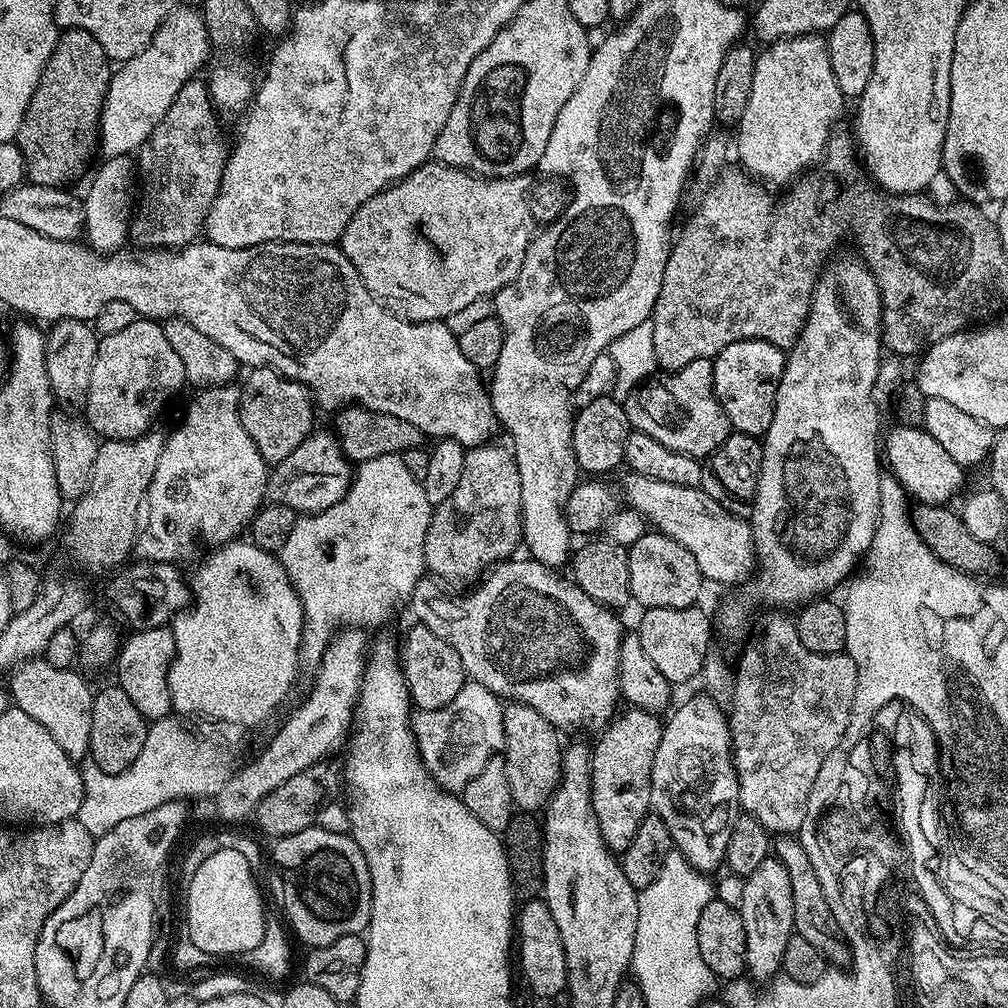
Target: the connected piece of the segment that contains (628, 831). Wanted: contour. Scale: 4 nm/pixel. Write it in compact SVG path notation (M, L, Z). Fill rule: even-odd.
M631 706L625 707L612 719L607 728L599 733L600 741L592 748L592 809L598 818L602 838L613 853L623 854L628 849L630 842L634 842L634 834L638 834L638 826L642 826L642 822L650 814L654 754L664 733L664 724L660 719L657 713Z

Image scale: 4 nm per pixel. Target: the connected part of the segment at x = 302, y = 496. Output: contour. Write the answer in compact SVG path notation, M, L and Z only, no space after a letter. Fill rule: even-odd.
M317 431L308 436L290 458L275 465L268 474L267 499L274 504L290 506L297 514L321 512L338 502L352 485L353 465L344 455L335 435Z

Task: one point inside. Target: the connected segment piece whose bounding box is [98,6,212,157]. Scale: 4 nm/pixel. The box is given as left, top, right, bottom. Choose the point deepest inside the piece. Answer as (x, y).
(141, 89)

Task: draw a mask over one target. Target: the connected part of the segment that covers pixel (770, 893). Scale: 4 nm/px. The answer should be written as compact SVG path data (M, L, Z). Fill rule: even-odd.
M769 858L743 884L738 907L742 927L746 929L746 972L753 981L768 982L783 969L782 954L786 954L786 942L790 942L794 935L794 898L790 895L790 874L786 874L786 866L782 866L780 860Z

